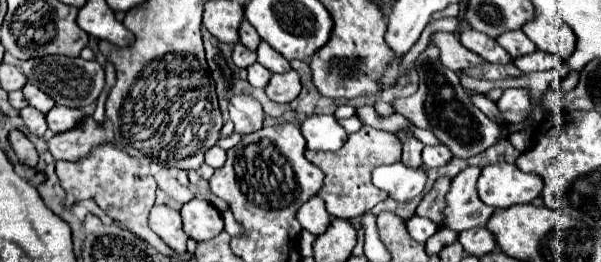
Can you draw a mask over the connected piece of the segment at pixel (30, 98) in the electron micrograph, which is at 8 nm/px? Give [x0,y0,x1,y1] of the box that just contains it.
[22,83,56,113]

